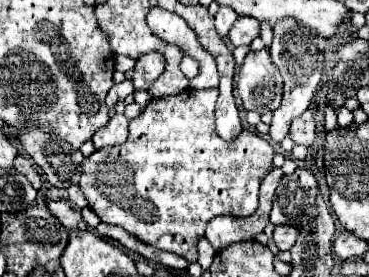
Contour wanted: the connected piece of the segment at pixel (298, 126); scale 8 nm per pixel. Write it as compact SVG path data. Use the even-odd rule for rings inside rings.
M311 110L305 111L301 117L291 121L289 135L297 145L309 147L314 142L316 136L316 122Z

